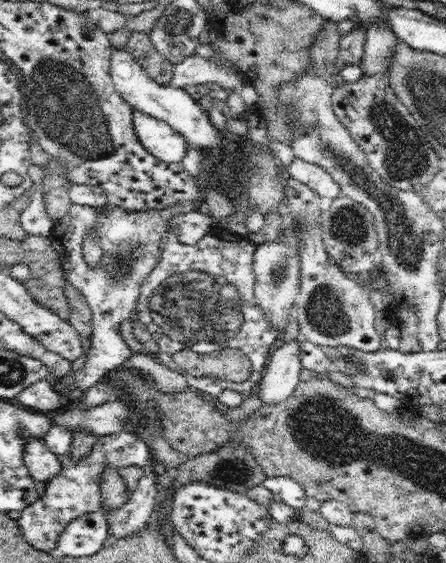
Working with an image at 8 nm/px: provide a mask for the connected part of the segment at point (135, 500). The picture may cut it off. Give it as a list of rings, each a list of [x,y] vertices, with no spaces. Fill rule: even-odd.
[[[145,465],[142,469],[144,473],[137,484],[137,489],[123,506],[115,510],[104,510],[102,506],[109,524],[107,543],[139,532],[155,515],[158,507],[155,501],[158,494],[155,489],[157,486],[155,472],[151,465]]]

